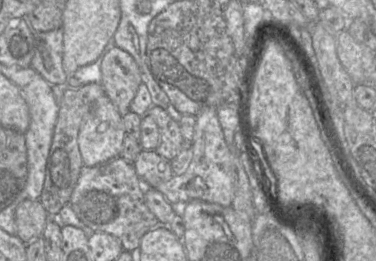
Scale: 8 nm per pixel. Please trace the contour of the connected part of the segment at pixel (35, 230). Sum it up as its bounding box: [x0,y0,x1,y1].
[16,200,49,243]

